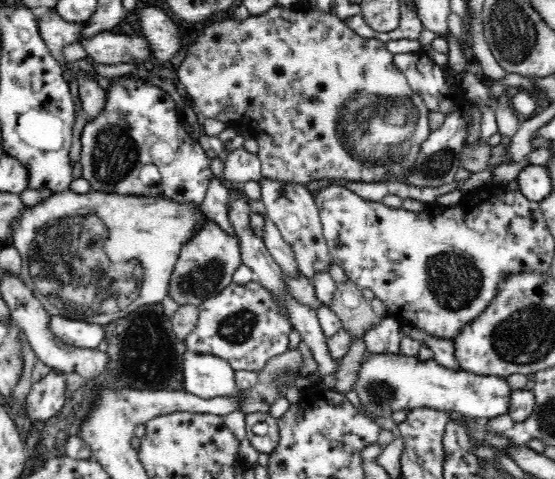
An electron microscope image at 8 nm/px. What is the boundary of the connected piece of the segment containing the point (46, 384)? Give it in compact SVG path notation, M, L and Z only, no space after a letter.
M52 370L42 380L33 383L25 398L24 415L34 425L54 417L66 405L65 376Z

